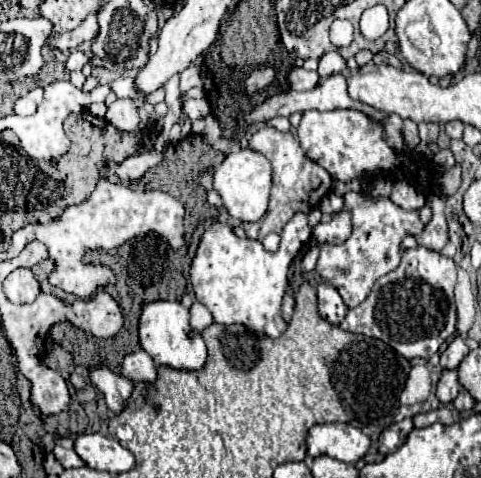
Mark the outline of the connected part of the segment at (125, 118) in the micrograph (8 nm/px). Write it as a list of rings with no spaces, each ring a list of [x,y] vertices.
[[[126,98],[126,100],[116,100],[108,106],[108,112],[104,116],[114,128],[118,128],[120,132],[134,132],[140,124],[140,118],[138,118],[138,110],[136,110],[136,104]]]

